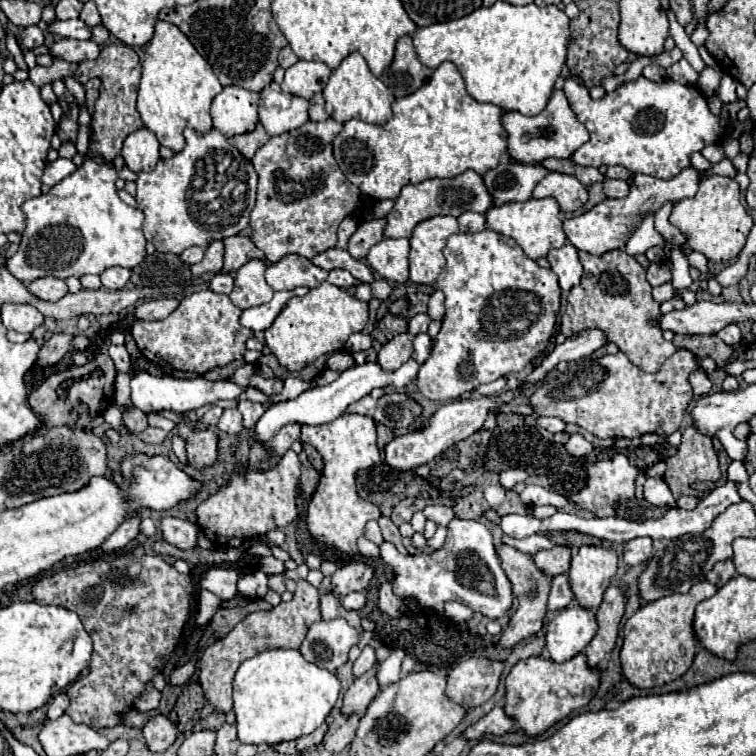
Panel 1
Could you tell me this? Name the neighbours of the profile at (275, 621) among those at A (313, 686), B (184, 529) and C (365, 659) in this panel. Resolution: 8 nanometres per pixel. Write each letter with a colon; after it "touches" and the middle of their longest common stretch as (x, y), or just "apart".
A: touches (250, 658)
B: apart
C: apart

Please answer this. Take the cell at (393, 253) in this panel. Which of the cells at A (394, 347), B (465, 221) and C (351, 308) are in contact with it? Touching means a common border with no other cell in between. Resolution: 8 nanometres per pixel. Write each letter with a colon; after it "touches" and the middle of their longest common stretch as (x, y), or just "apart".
A: apart
B: apart
C: apart

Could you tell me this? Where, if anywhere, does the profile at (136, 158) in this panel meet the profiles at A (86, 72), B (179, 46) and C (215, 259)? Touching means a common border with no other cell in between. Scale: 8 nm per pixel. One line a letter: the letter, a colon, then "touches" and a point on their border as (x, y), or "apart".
A: touches (127, 136)
B: touches (153, 134)
C: apart

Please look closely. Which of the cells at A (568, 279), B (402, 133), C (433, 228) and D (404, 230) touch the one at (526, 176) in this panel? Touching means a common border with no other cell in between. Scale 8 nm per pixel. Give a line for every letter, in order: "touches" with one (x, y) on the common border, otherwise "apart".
A: apart
B: touches (494, 166)
C: apart
D: touches (487, 190)

